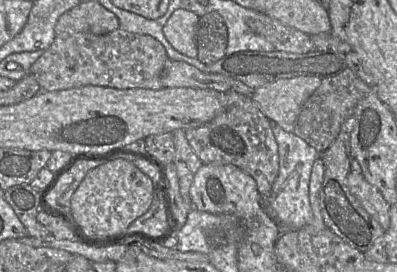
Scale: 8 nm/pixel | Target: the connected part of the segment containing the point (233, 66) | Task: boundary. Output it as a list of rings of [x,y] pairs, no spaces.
[[[242,51],[225,55],[212,65],[208,65],[208,73],[221,74],[238,80],[252,89],[257,89],[280,79],[300,76],[316,76],[321,79],[330,78],[339,75],[346,68],[348,68],[346,55],[333,51],[311,51],[305,54],[282,51]]]

